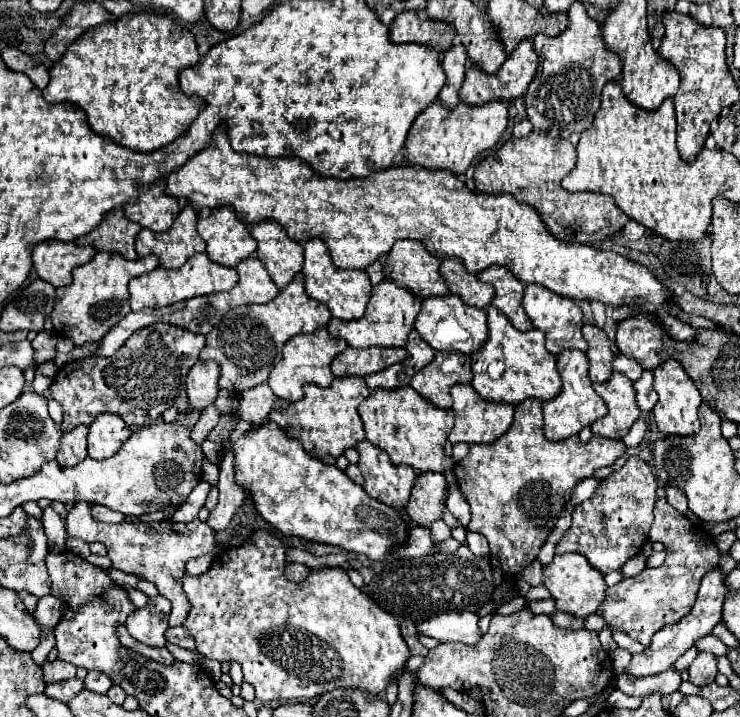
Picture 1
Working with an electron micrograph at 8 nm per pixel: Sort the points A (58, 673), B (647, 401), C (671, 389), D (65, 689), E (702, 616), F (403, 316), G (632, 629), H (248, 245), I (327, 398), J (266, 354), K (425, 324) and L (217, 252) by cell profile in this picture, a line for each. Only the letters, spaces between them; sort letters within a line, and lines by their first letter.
A
B
C
D
E
F
G
H L
I
J
K

